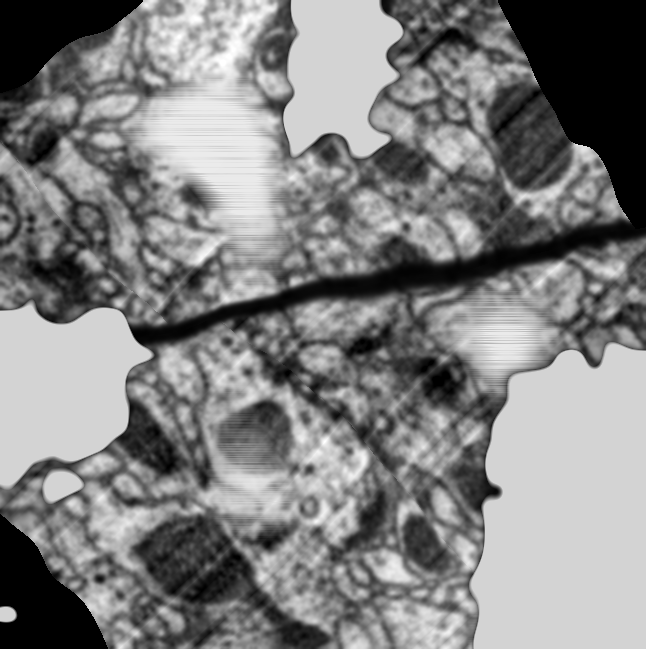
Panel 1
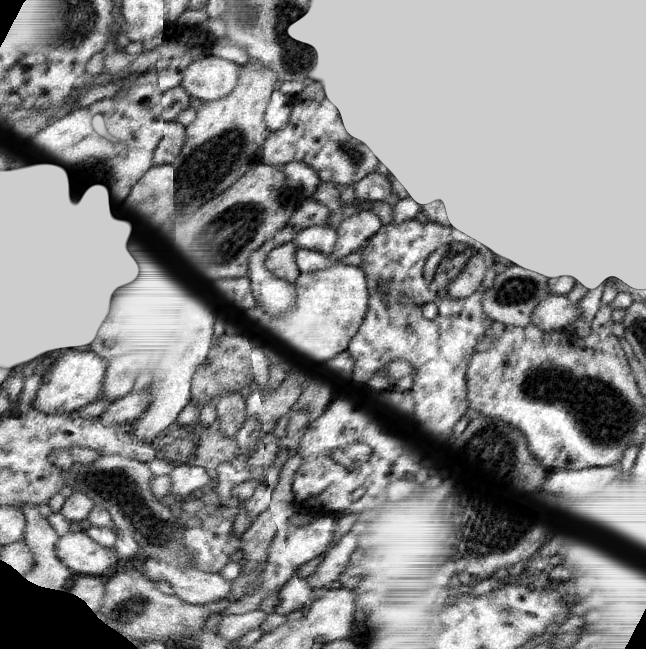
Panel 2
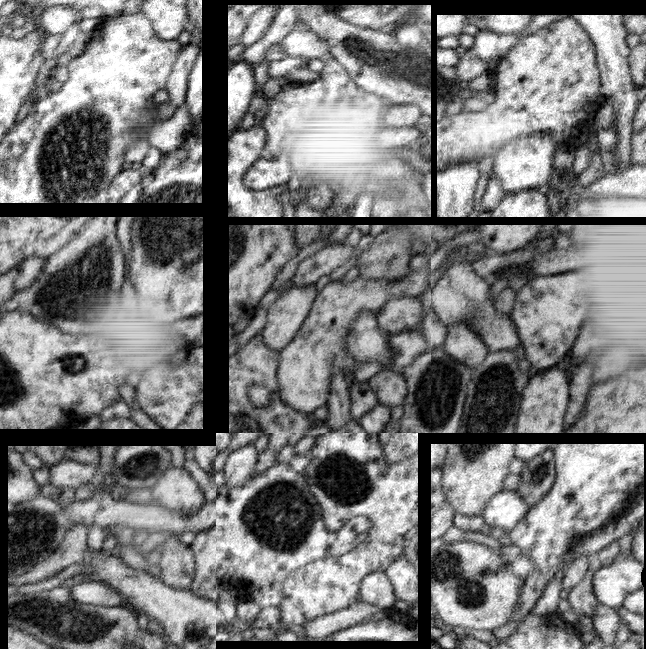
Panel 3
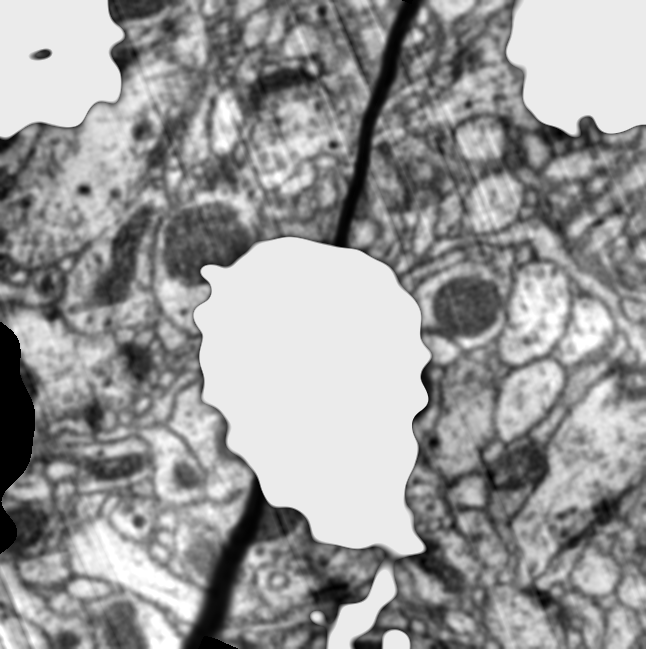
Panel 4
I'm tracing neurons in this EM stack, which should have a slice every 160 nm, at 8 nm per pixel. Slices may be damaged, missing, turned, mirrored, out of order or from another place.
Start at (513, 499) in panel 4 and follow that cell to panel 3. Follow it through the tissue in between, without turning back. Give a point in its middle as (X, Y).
(539, 477)

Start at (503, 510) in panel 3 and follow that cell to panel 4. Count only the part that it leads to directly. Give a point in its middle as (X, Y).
(471, 494)

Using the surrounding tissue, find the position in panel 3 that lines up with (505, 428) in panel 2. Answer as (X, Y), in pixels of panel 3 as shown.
(86, 333)

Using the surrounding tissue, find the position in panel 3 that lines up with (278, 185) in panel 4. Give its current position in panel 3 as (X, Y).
(271, 184)

